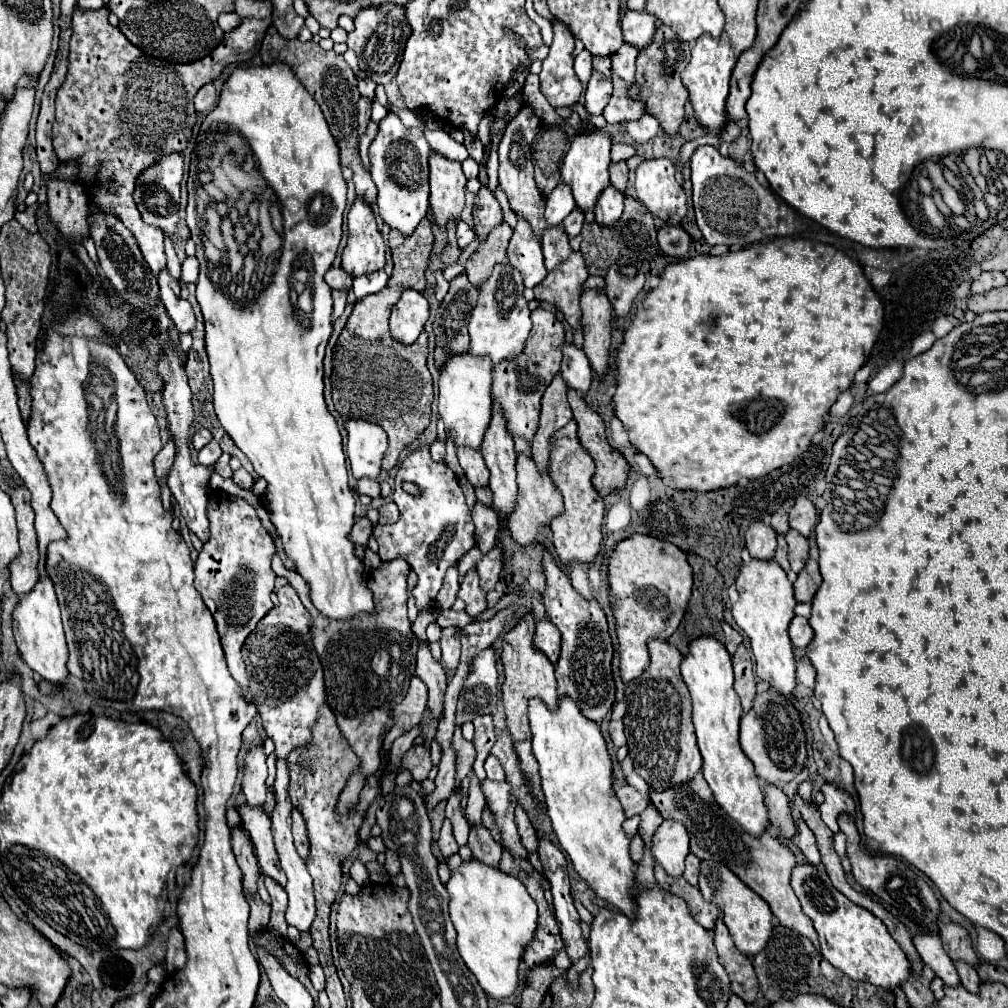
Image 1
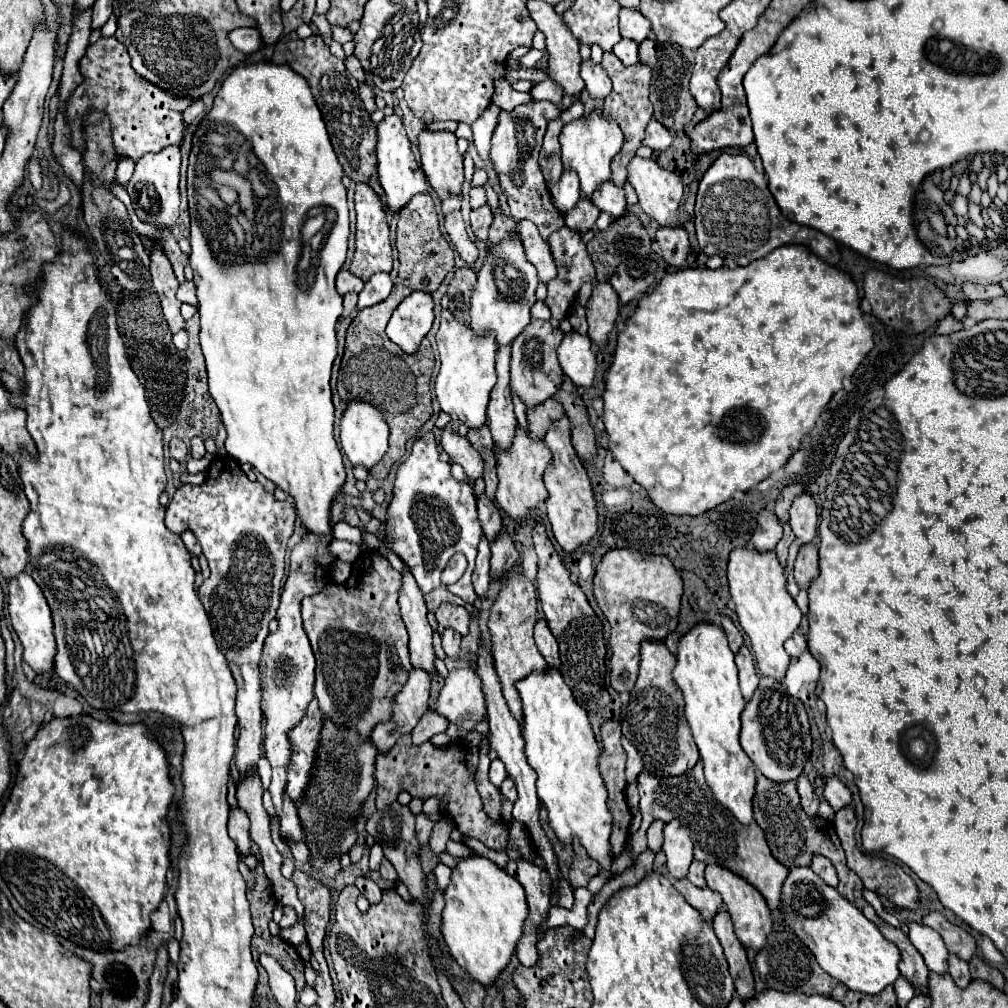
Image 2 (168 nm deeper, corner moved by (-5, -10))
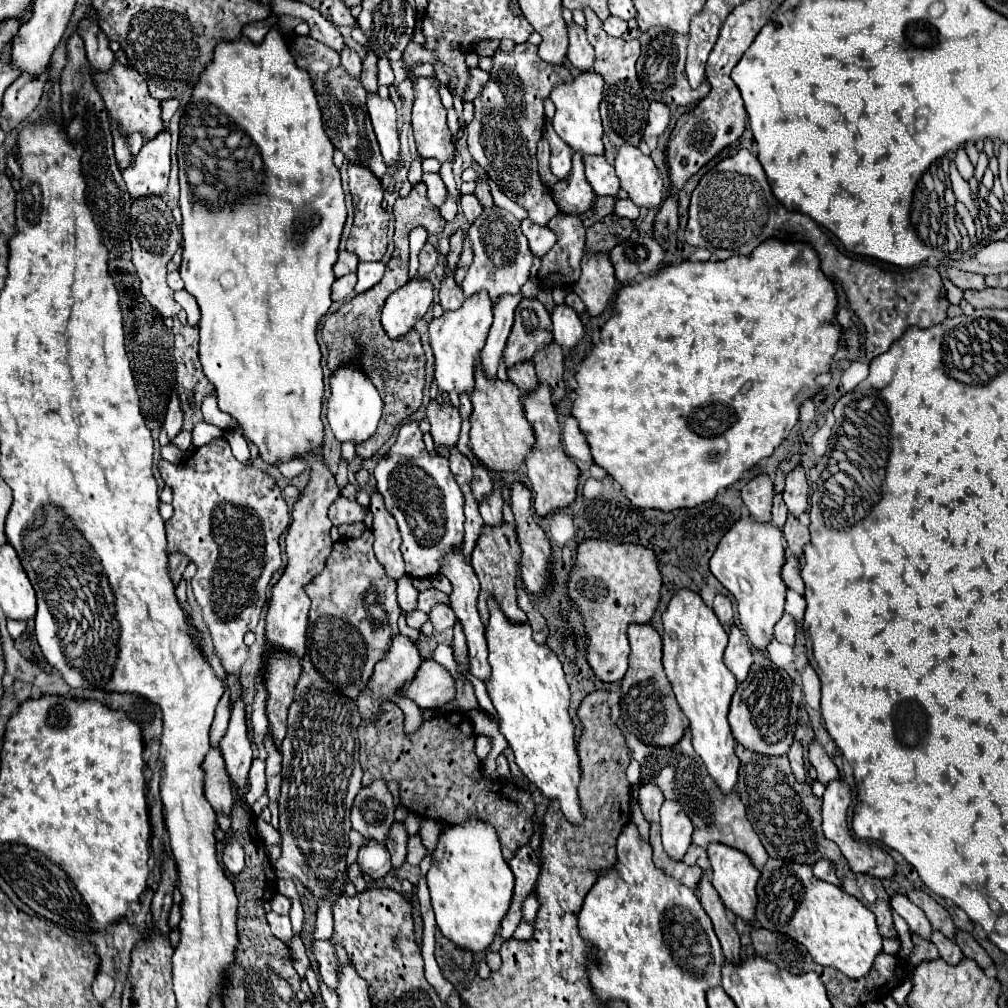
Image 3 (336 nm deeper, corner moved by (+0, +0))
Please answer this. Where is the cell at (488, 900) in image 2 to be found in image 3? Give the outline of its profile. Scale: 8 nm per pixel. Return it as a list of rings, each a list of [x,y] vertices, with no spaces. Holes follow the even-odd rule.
[[[482,820],[444,826],[426,880],[440,932],[468,952],[486,950],[496,938],[514,896],[514,874],[500,854],[496,830]]]

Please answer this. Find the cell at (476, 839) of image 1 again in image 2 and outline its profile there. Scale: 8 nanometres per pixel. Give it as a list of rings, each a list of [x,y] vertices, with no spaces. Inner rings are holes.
[[[453,840],[447,842],[445,852],[451,854],[451,856],[455,856],[455,858],[467,858],[469,854],[473,854],[473,850],[469,846],[465,846],[463,842],[453,842]]]

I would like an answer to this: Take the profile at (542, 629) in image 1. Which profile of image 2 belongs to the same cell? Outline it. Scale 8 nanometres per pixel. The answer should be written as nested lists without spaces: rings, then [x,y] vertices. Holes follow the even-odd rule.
[[[537,620],[535,622],[535,628],[533,628],[533,634],[535,634],[535,642],[537,642],[537,648],[539,652],[543,654],[545,662],[553,668],[559,666],[559,648],[557,648],[557,640],[555,636],[551,634],[551,630],[547,628],[547,622],[545,620]]]

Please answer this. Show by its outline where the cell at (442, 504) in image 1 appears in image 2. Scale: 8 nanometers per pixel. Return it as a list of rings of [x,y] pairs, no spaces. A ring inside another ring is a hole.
[[[433,432],[419,436],[395,476],[393,500],[387,508],[387,548],[411,566],[421,592],[427,594],[441,586],[441,570],[455,552],[463,552],[469,562],[461,580],[471,580],[481,532],[473,488],[455,480],[451,464],[439,460]]]

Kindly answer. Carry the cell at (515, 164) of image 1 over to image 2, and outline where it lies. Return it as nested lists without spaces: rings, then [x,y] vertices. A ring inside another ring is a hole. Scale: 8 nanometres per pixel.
[[[575,94],[573,98],[563,96],[561,104],[553,104],[553,102],[545,102],[545,100],[543,102],[531,100],[531,102],[525,102],[517,108],[513,108],[511,112],[501,110],[497,128],[491,138],[489,156],[493,160],[493,168],[499,176],[501,190],[507,196],[511,216],[515,220],[531,220],[539,228],[539,232],[545,240],[549,238],[551,232],[559,230],[565,222],[563,222],[561,212],[551,204],[551,192],[547,188],[545,178],[539,168],[539,152],[541,152],[547,122],[559,118],[561,112],[567,110],[571,104],[575,104],[579,98],[581,98],[579,94]],[[515,182],[523,182],[523,186],[515,186]]]

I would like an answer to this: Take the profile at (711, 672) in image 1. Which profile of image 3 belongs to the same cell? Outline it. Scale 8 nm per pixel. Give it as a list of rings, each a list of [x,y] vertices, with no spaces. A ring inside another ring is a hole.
[[[680,590],[674,594],[668,608],[662,612],[662,622],[662,662],[676,694],[678,706],[690,720],[694,750],[702,758],[710,776],[718,782],[720,790],[724,794],[730,794],[734,792],[738,782],[740,760],[734,752],[736,742],[728,724],[728,708],[738,684],[734,674],[724,664],[724,648],[728,644],[728,634],[724,632],[712,608],[708,608],[704,600],[690,590]]]

